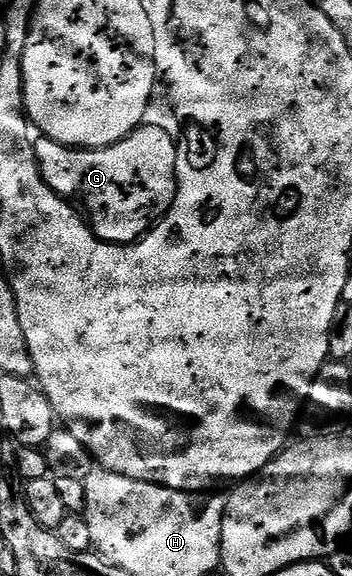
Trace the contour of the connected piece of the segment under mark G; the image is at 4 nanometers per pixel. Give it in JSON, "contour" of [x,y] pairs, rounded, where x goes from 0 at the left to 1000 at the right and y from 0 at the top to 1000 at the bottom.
{"contour":[[[412,224],[372,245],[307,259],[222,260],[162,250],[128,236],[97,243],[111,278],[122,286],[125,307],[145,328],[199,335],[207,342],[244,347],[250,356],[477,356],[494,349],[503,269],[472,233],[446,224]]]}

